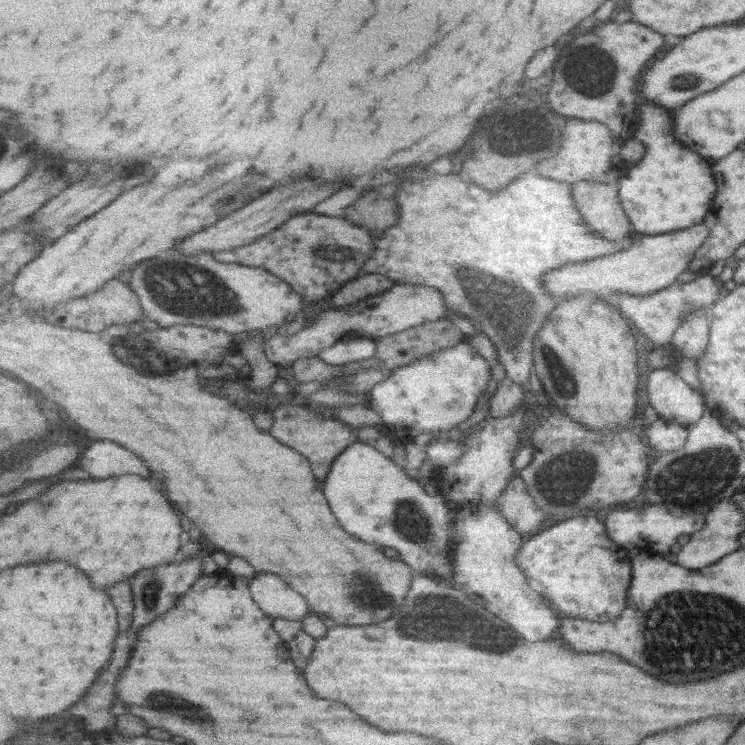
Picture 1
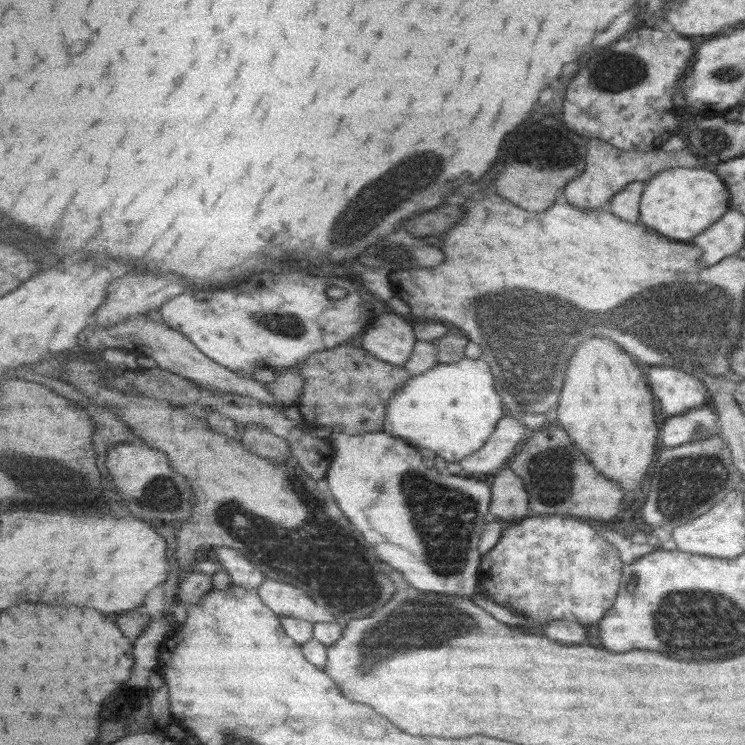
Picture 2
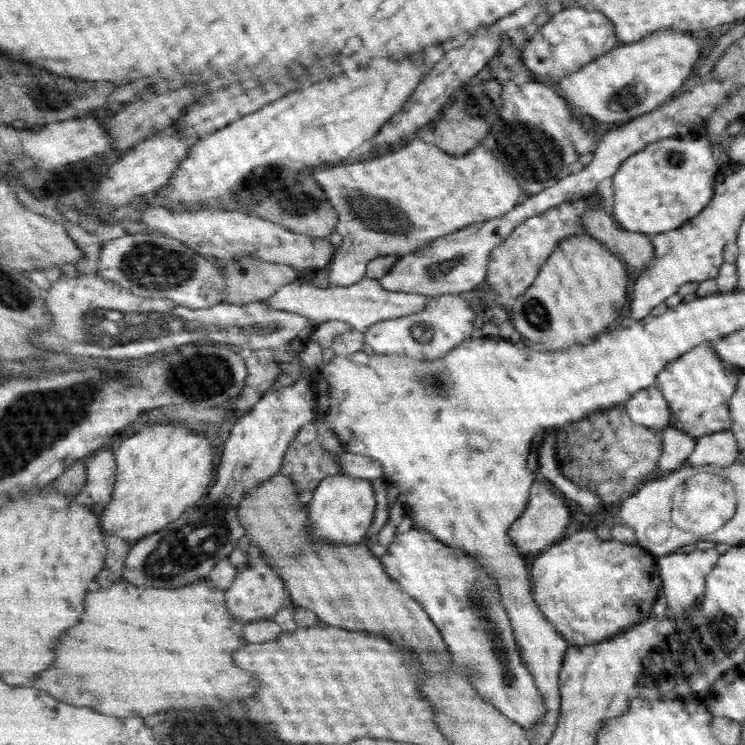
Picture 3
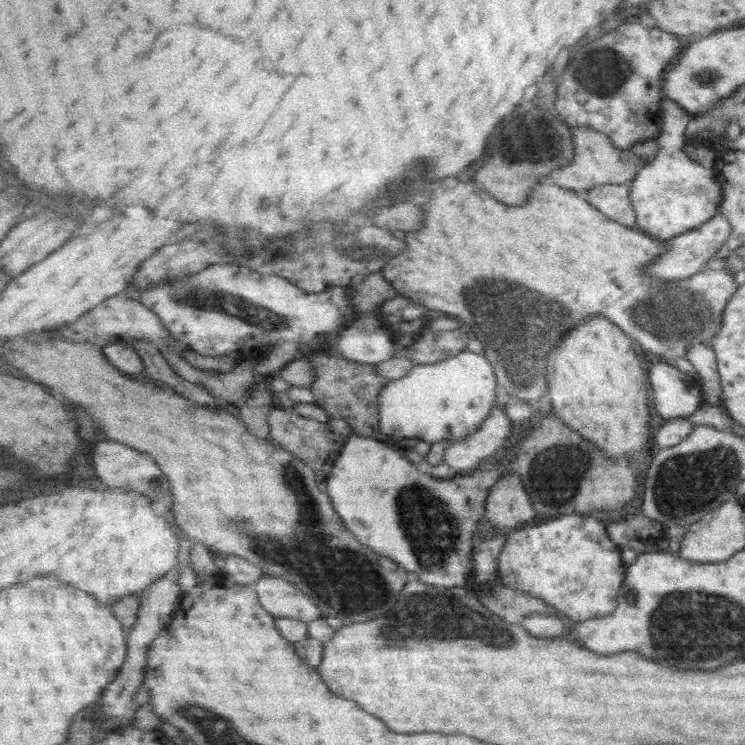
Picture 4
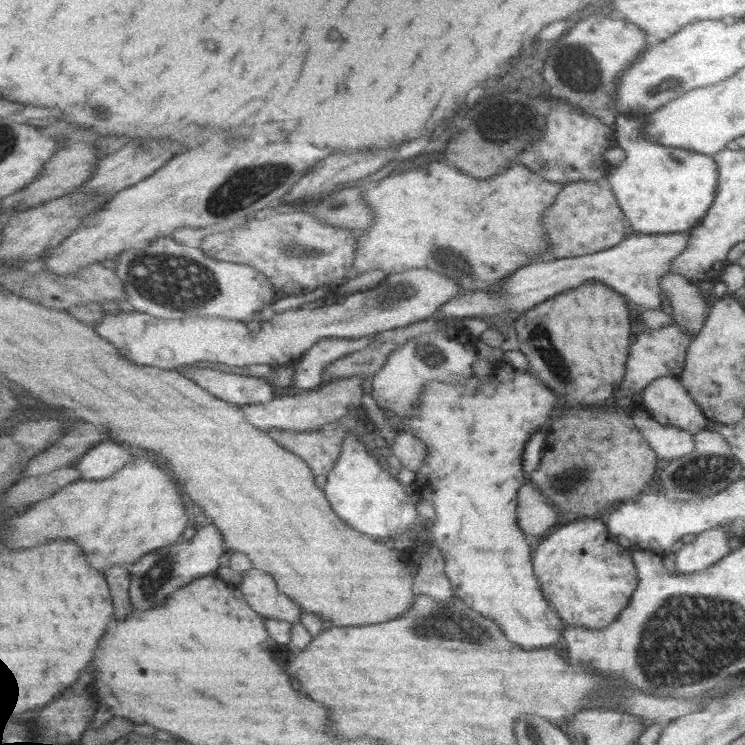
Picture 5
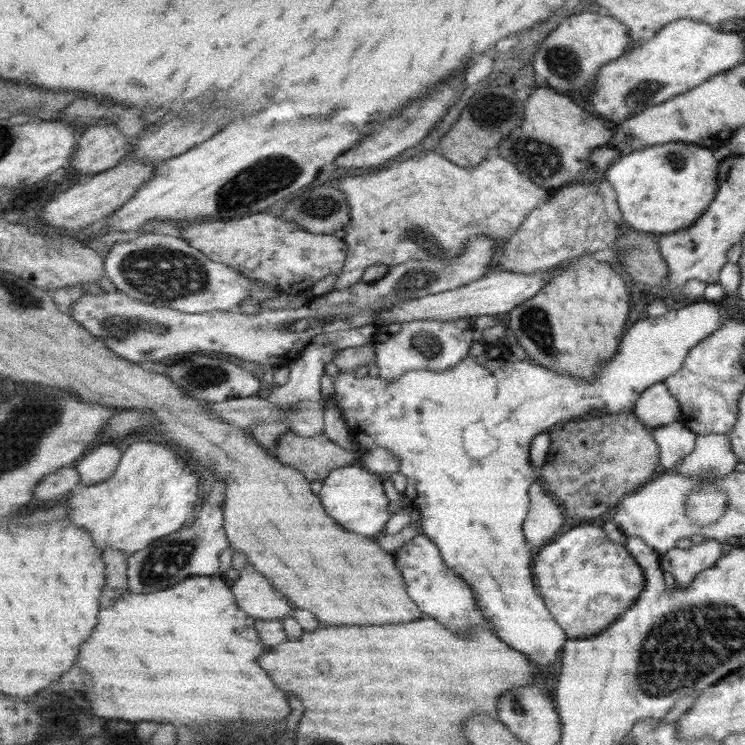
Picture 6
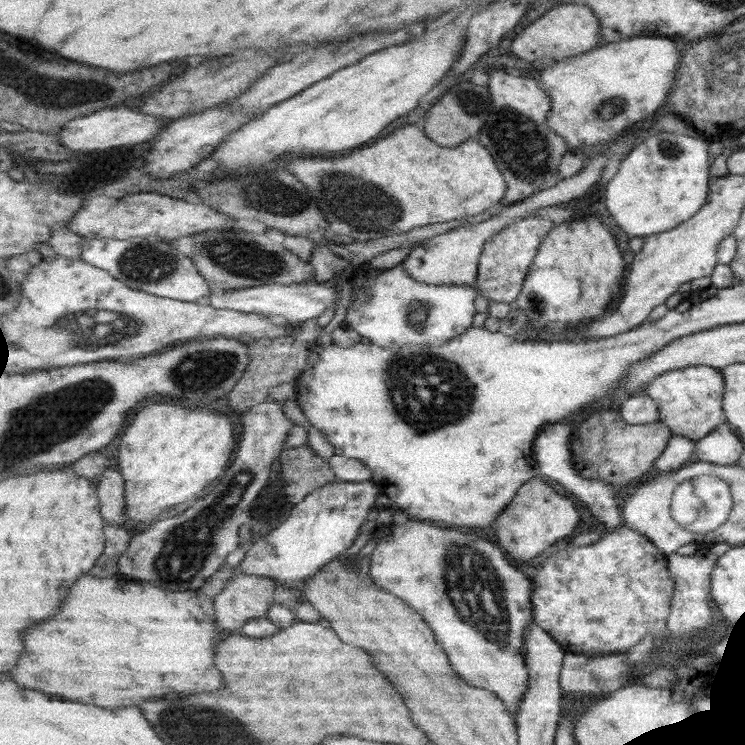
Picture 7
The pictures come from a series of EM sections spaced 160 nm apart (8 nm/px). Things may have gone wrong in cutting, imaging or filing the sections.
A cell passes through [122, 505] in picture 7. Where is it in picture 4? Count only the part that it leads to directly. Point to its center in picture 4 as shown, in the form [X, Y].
[125, 468]

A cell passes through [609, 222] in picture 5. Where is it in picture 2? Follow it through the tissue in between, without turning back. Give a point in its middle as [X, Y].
[625, 205]

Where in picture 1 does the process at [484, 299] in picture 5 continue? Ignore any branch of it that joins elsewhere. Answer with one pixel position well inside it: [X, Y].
[649, 263]

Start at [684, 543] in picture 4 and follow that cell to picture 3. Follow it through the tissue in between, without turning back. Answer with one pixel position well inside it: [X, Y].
[683, 574]

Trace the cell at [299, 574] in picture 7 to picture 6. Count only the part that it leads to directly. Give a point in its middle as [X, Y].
[356, 498]

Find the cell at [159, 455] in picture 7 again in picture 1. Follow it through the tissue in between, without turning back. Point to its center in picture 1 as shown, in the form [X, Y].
[113, 528]

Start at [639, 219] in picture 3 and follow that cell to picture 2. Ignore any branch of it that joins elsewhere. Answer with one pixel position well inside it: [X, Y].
[679, 204]

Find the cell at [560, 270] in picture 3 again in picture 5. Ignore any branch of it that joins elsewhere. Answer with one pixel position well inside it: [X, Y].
[578, 342]

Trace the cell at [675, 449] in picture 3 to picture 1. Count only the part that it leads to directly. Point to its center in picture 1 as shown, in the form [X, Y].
[662, 435]

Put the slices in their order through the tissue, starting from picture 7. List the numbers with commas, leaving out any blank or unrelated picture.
7, 3, 6, 5, 1, 4, 2

